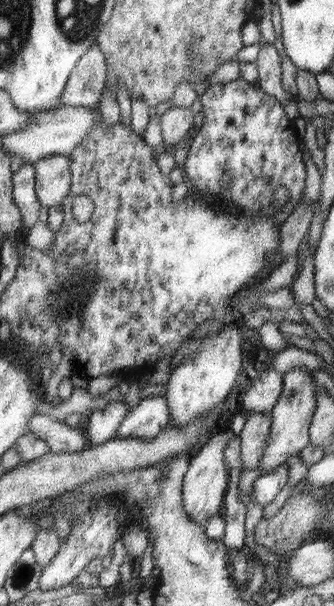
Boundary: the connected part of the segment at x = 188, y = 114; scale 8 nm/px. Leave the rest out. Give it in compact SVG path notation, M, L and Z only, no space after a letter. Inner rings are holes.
M172 106L162 115L162 134L167 147L176 146L184 136L194 128L194 110L191 108Z

